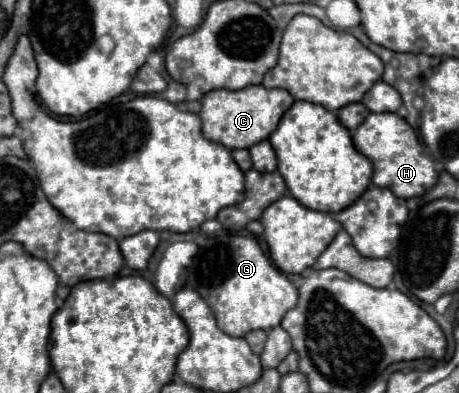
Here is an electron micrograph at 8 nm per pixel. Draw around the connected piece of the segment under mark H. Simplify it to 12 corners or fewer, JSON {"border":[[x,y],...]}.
{"border":[[394,112],[354,132],[372,182],[398,198],[438,182],[414,128]]}

